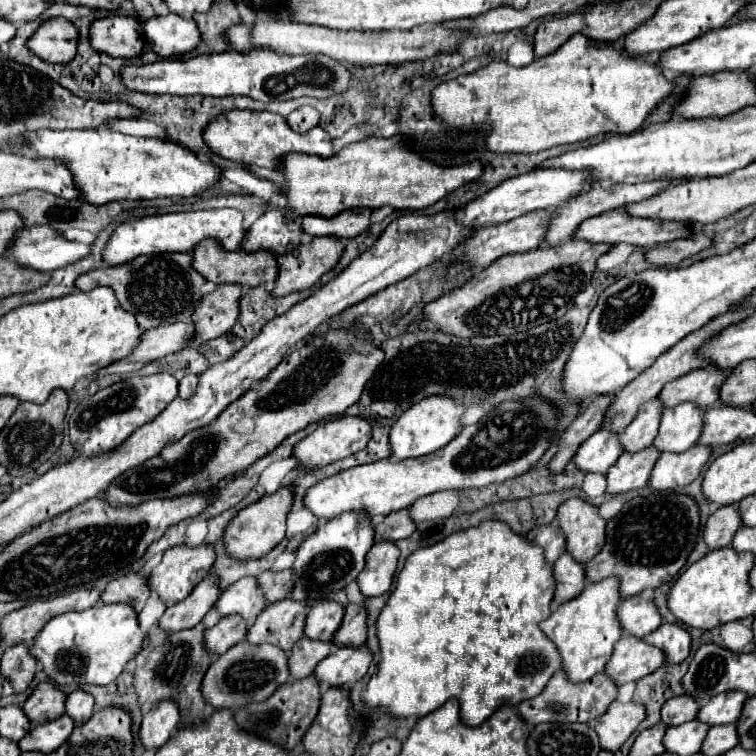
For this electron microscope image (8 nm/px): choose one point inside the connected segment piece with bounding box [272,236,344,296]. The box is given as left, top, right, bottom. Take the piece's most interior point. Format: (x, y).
(300, 269)

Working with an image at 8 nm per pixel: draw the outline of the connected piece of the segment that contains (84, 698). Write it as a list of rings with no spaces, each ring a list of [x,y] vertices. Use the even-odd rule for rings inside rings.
[[[74,690],[68,694],[66,698],[66,714],[76,722],[86,722],[90,716],[92,716],[92,696],[82,692],[82,690]]]

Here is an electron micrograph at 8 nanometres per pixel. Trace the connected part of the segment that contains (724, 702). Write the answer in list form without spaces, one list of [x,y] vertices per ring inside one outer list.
[[[718,694],[712,698],[706,706],[702,706],[696,714],[698,722],[704,722],[708,726],[720,726],[720,724],[732,724],[736,718],[740,718],[740,706],[744,706],[746,694]]]

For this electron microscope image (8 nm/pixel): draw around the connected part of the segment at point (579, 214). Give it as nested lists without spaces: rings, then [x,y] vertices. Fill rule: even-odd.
[[[684,178],[682,180],[674,180],[674,182],[640,182],[636,186],[628,186],[628,184],[594,184],[592,188],[588,188],[584,194],[576,196],[572,202],[568,202],[568,206],[560,206],[556,208],[556,218],[552,218],[552,226],[548,228],[548,234],[546,234],[546,244],[548,246],[560,246],[562,242],[570,240],[576,232],[576,228],[596,216],[596,214],[602,214],[602,212],[608,212],[608,210],[616,210],[616,208],[624,208],[628,204],[634,204],[634,202],[640,202],[640,200],[646,200],[646,198],[652,198],[654,194],[660,194],[664,192],[668,186],[672,184],[678,184],[678,182],[686,182]]]

